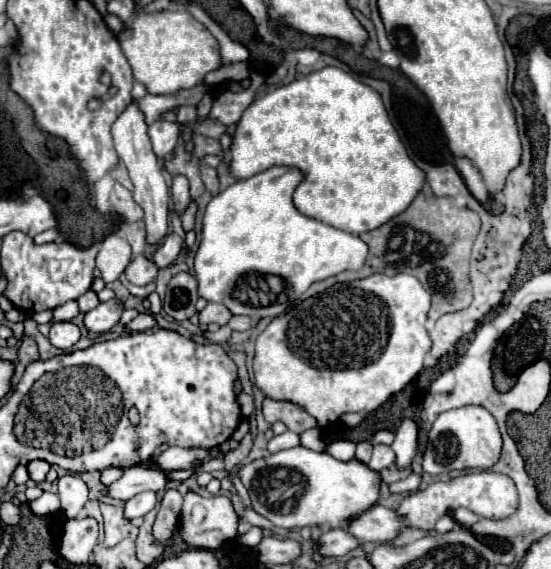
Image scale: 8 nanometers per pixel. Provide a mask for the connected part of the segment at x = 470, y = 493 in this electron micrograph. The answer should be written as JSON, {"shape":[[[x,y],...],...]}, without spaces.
{"shape":[[[472,471],[472,473],[460,475],[456,479],[450,479],[450,481],[436,481],[432,485],[428,485],[426,489],[418,489],[418,491],[410,493],[400,503],[396,513],[406,519],[408,527],[432,531],[436,521],[442,515],[446,515],[458,507],[466,507],[472,513],[476,513],[478,517],[506,519],[518,509],[518,491],[516,491],[514,481],[508,475],[502,475],[496,471]]]}

